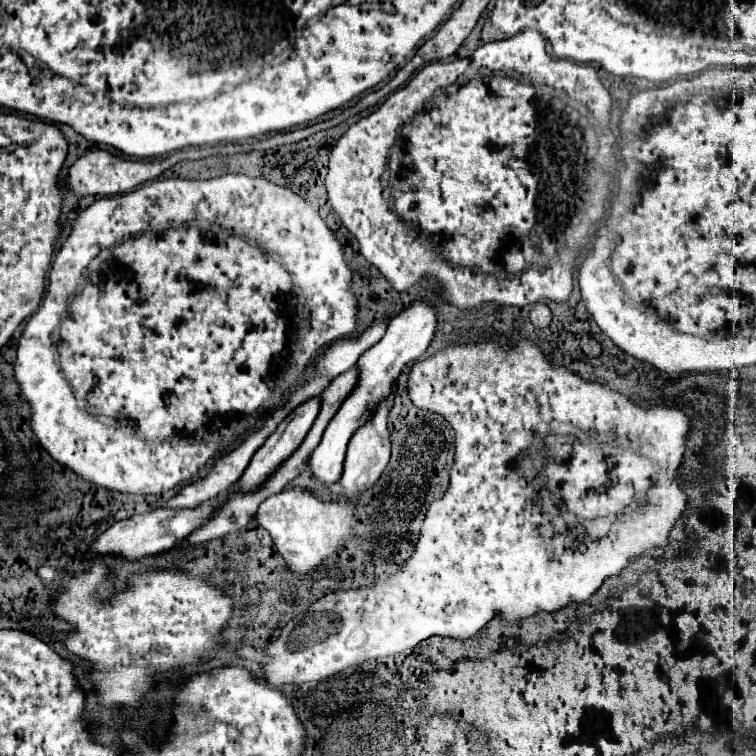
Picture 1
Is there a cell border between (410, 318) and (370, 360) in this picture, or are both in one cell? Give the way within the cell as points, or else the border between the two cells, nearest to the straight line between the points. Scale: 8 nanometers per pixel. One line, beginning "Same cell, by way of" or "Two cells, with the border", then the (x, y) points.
Same cell, by way of (399, 346)

